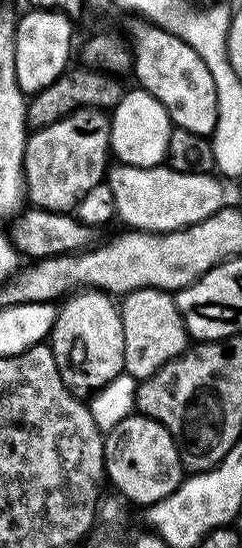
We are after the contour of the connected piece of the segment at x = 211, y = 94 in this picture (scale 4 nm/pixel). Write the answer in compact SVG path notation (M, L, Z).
M135 17L127 31L133 56L133 75L139 78L138 86L161 101L174 126L189 129L189 133L214 135L217 85L213 85L213 73L209 73L209 65L201 61L197 49L143 17Z

